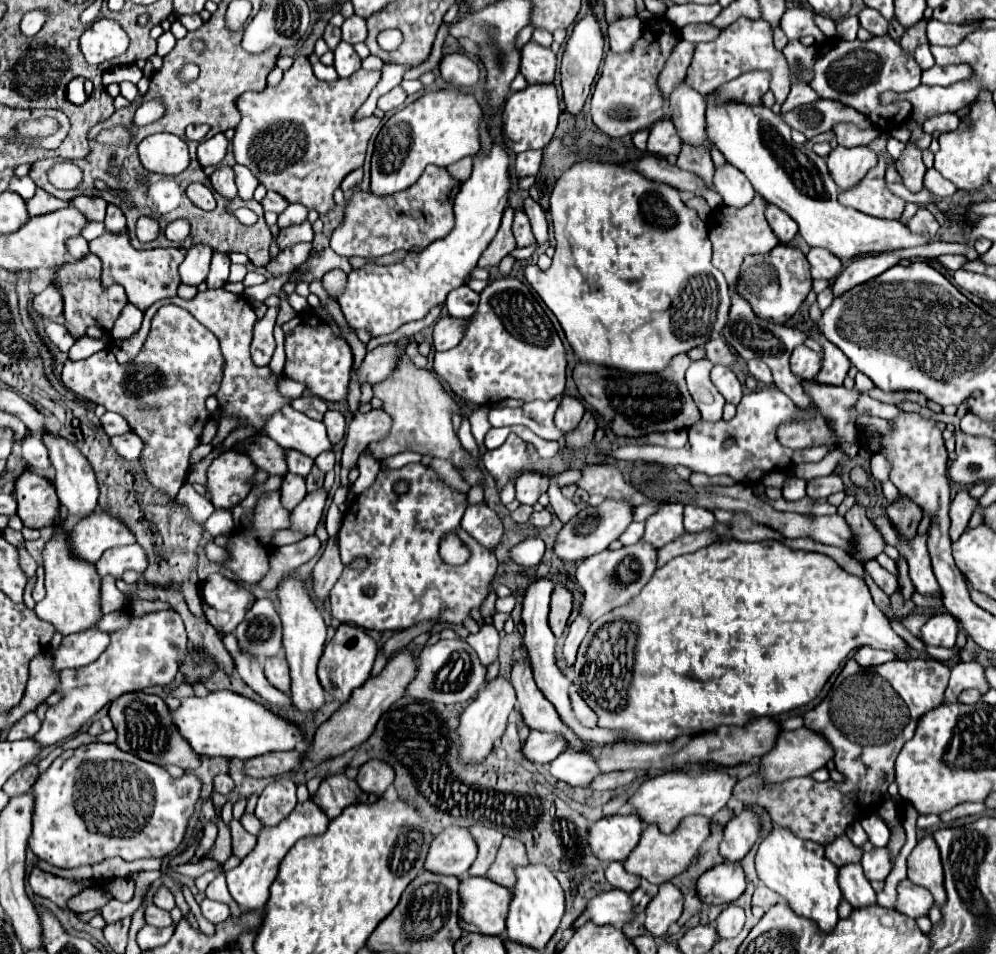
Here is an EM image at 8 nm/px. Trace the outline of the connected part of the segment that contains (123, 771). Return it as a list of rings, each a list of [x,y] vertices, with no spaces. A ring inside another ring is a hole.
[[[93,742],[75,750],[65,750],[31,788],[31,794],[35,796],[35,812],[29,848],[37,858],[59,868],[97,864],[115,856],[123,860],[163,858],[181,844],[189,816],[199,800],[199,792],[201,782],[197,776],[185,774],[181,778],[171,778],[165,768],[145,762],[131,752],[123,752],[115,744]]]

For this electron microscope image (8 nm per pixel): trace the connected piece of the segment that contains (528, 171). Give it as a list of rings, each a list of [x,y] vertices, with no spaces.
[[[529,150],[529,152],[523,152],[517,156],[515,160],[515,172],[519,178],[523,176],[531,176],[531,174],[537,174],[539,172],[539,166],[541,166],[541,150]]]

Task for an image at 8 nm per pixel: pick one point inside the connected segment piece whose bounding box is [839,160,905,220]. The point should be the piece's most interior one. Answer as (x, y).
(871, 197)

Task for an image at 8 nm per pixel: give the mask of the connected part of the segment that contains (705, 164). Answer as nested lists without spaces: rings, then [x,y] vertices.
[[[683,142],[681,154],[677,158],[677,166],[683,170],[691,170],[691,172],[699,174],[711,186],[715,166],[713,166],[713,160],[709,156],[709,150],[695,150],[695,146],[687,146]]]

